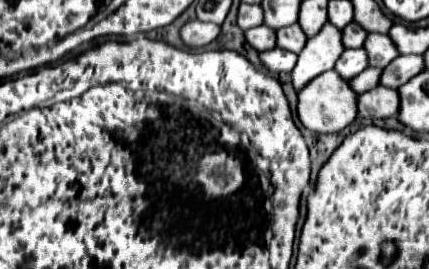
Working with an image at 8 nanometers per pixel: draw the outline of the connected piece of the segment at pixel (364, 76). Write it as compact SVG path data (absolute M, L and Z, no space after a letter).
M366 69L362 71L360 75L356 75L354 79L350 79L350 85L354 85L354 93L364 93L364 91L370 91L378 85L378 79L380 79L380 73L382 69Z

